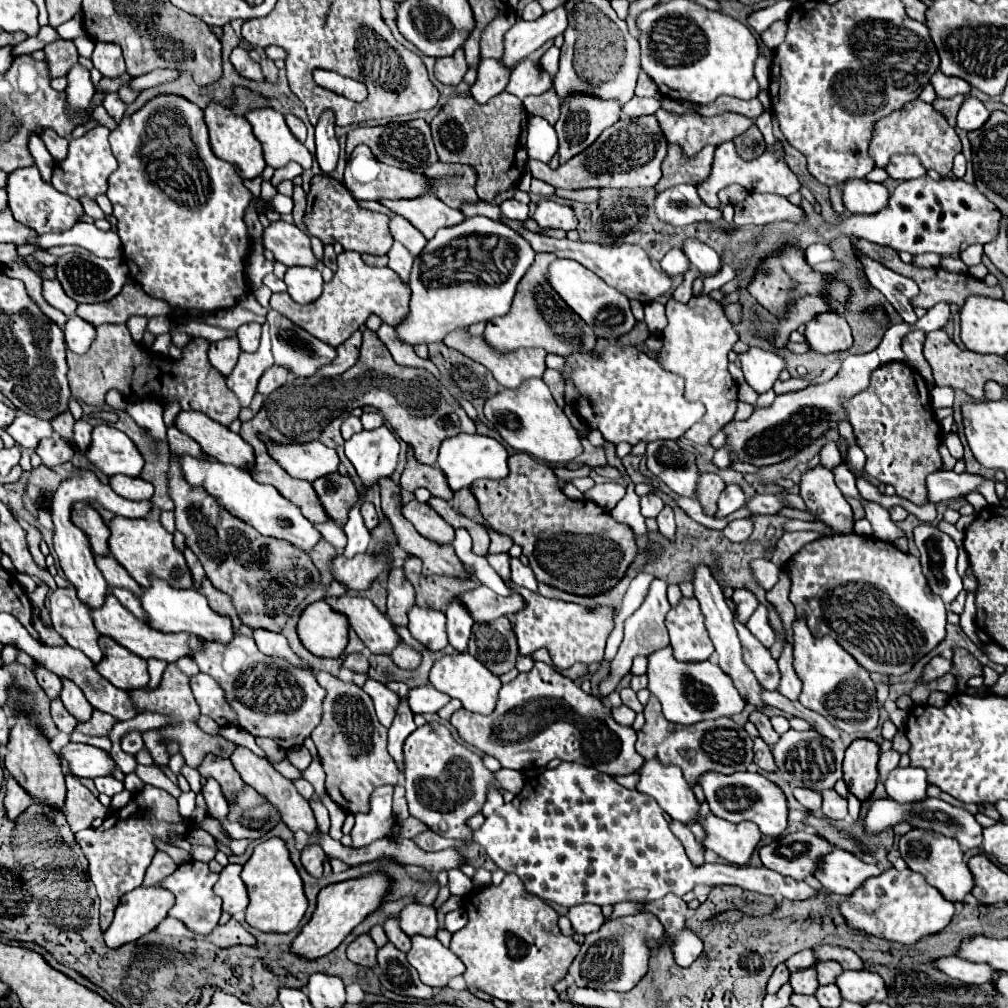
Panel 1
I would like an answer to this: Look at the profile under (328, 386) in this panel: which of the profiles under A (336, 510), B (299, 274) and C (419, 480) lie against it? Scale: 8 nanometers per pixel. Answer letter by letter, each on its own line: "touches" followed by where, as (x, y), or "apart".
A: touches (320, 502)
B: apart
C: touches (418, 460)

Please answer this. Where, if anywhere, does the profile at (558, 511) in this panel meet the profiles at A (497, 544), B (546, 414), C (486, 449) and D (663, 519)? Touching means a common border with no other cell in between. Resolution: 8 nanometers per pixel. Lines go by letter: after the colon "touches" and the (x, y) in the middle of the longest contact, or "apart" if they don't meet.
A: touches (501, 533)
B: touches (534, 458)
C: touches (494, 479)
D: apart

